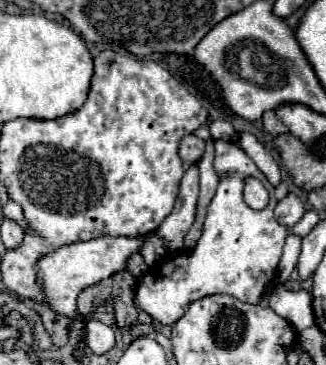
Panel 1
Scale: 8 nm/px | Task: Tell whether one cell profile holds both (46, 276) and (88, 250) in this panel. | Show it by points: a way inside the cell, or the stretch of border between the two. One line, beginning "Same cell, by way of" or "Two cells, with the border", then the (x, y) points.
Same cell, by way of (68, 268)

